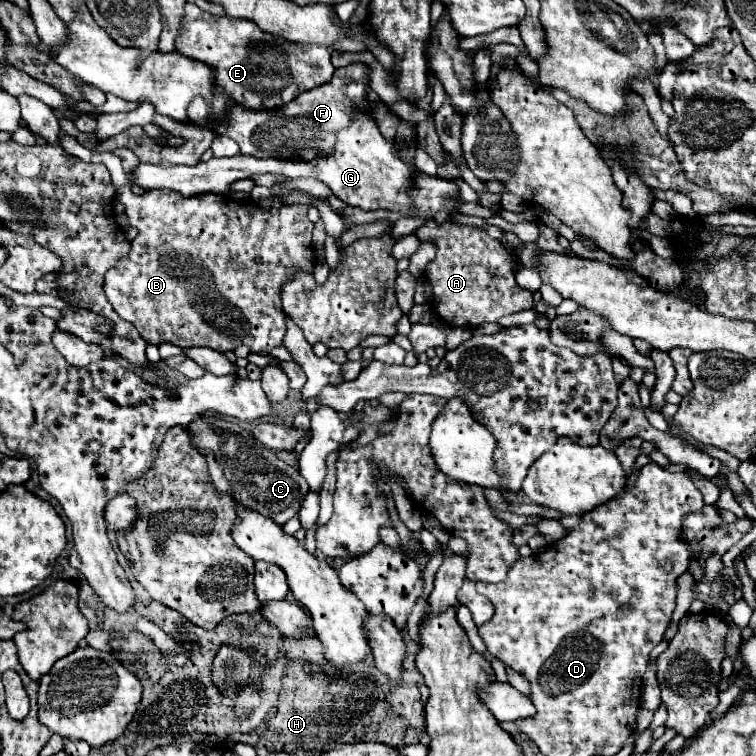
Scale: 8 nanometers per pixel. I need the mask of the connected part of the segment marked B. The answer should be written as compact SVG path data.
M119 185L117 187L117 197L119 201L125 205L125 215L129 219L129 223L133 227L139 229L139 235L131 241L131 251L127 257L123 257L107 275L105 275L105 295L109 299L109 303L113 305L113 309L117 311L117 315L129 323L133 323L141 337L147 343L159 345L163 341L169 341L181 349L187 347L195 347L195 345L205 345L211 347L215 351L225 353L225 343L247 343L249 349L253 349L255 353L267 355L269 349L283 345L283 309L281 309L281 287L283 281L289 279L293 273L297 273L299 269L305 271L313 271L313 261L315 261L315 251L311 245L311 231L313 231L313 223L307 217L307 205L291 205L291 203L283 203L279 199L243 199L249 203L235 203L237 199L229 197L229 195L217 195L217 193L203 193L203 195L195 195L195 197L183 197L177 191L171 189L151 189L145 191L143 195L133 195L129 185Z

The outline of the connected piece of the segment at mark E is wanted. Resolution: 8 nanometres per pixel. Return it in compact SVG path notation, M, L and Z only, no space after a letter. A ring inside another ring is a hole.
M185 3L179 35L175 37L175 51L209 65L215 71L215 95L211 107L203 101L191 101L187 119L191 125L211 129L209 119L225 117L227 105L241 105L245 109L281 109L303 91L323 85L333 75L331 49L325 45L299 45L283 37L275 37L253 27L251 21L235 21L233 17L213 17L193 3Z

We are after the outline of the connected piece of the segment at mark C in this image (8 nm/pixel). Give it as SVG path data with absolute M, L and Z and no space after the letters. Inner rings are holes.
M201 417L199 421L193 421L189 429L195 429L195 447L211 449L217 455L225 477L235 489L235 497L239 497L239 501L243 501L249 509L271 517L275 523L285 523L299 513L305 495L311 491L307 481L303 481L297 467L281 461L277 453L255 441L247 425L221 417Z

